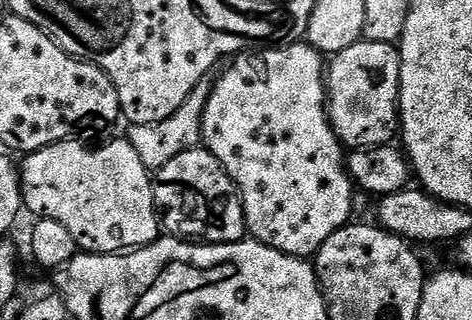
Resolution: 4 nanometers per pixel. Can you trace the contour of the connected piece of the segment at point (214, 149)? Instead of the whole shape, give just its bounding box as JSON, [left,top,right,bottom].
[201,43,355,258]

